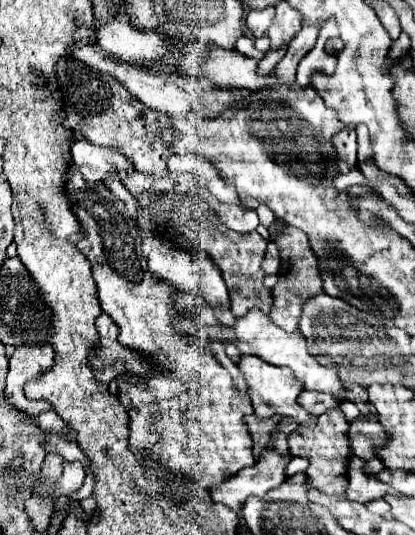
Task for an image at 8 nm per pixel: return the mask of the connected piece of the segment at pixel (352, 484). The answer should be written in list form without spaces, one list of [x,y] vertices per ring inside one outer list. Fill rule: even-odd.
[[[351,455],[349,459],[349,473],[347,473],[347,491],[345,497],[357,503],[367,503],[369,499],[379,499],[385,493],[395,493],[389,485],[381,483],[375,477],[369,477],[363,471],[363,463],[359,457]]]

